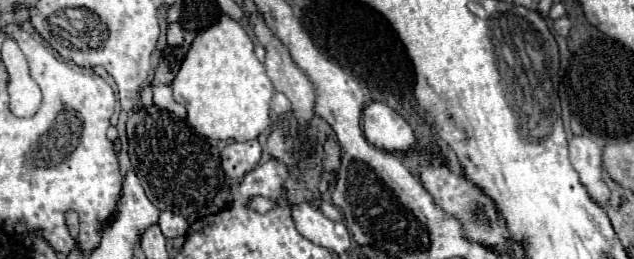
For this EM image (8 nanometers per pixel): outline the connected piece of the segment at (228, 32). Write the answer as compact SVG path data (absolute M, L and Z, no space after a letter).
M221 16L219 22L215 22L193 40L171 88L173 98L187 108L187 122L205 138L247 142L259 138L271 124L271 98L275 94L275 88L267 78L265 66L253 54L251 36L239 22L229 16Z

